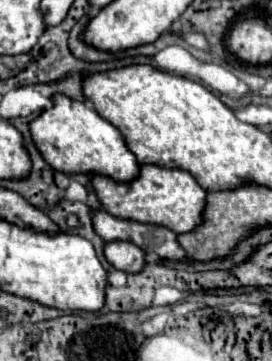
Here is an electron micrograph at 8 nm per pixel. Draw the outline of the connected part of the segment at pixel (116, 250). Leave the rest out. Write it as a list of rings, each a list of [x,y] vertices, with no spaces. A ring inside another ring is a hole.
[[[108,242],[104,248],[106,260],[126,274],[142,272],[146,266],[146,254],[132,242]]]

